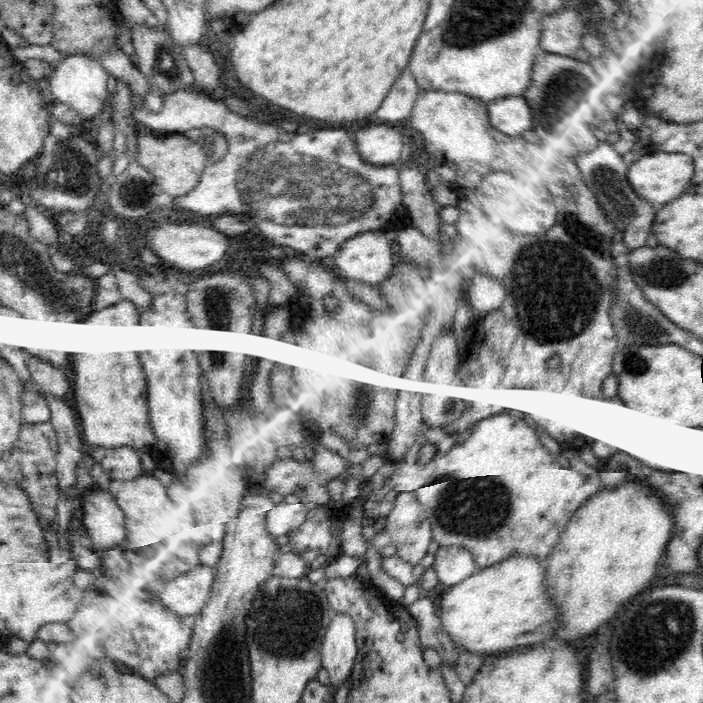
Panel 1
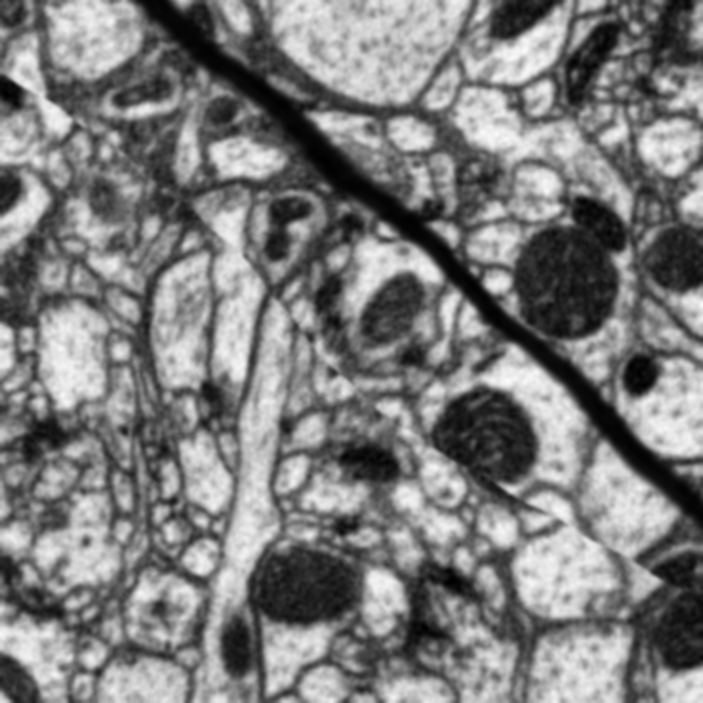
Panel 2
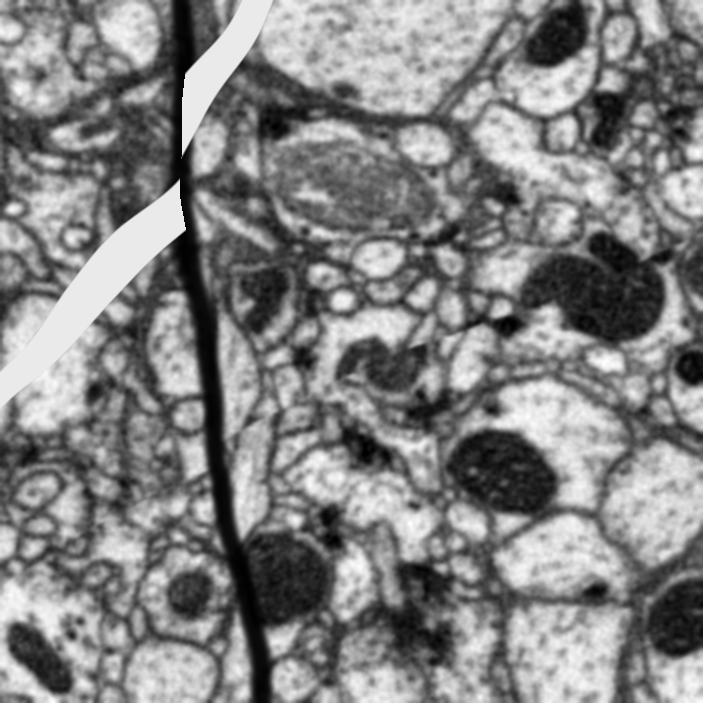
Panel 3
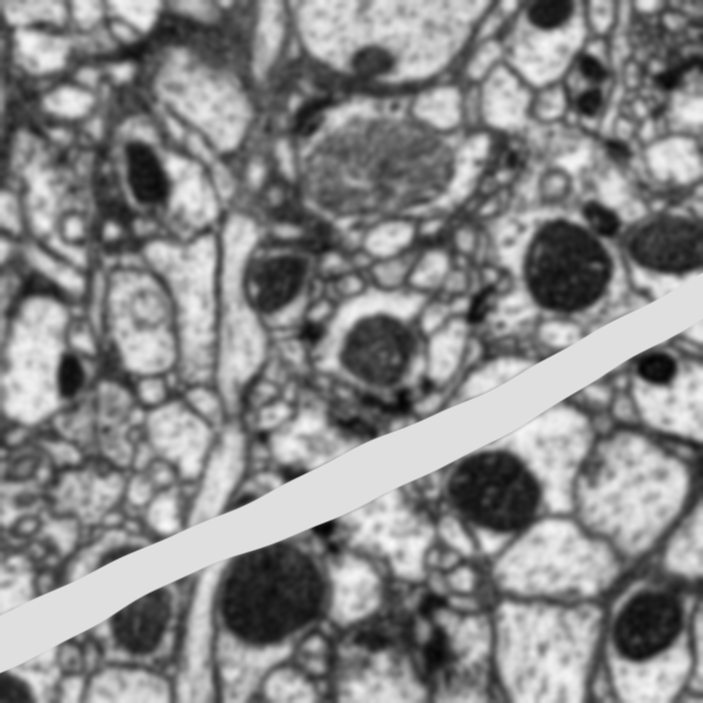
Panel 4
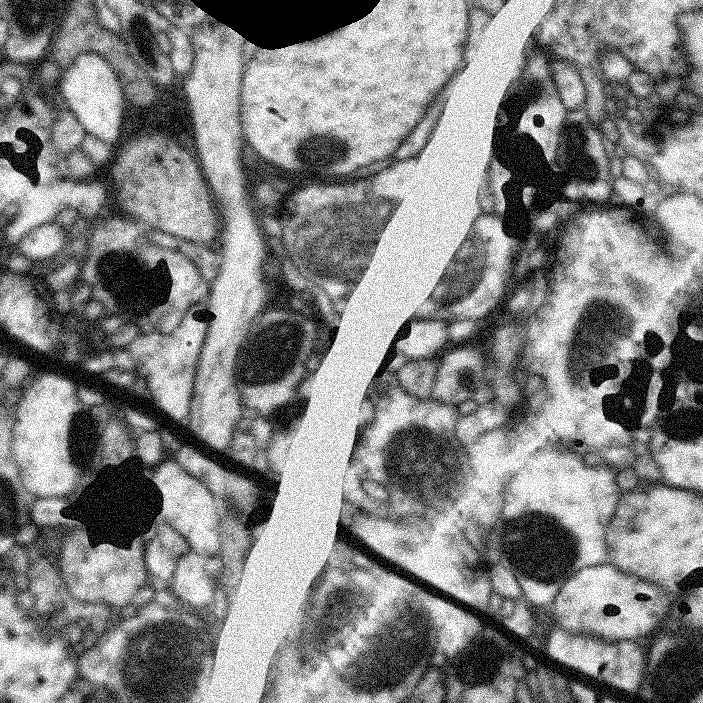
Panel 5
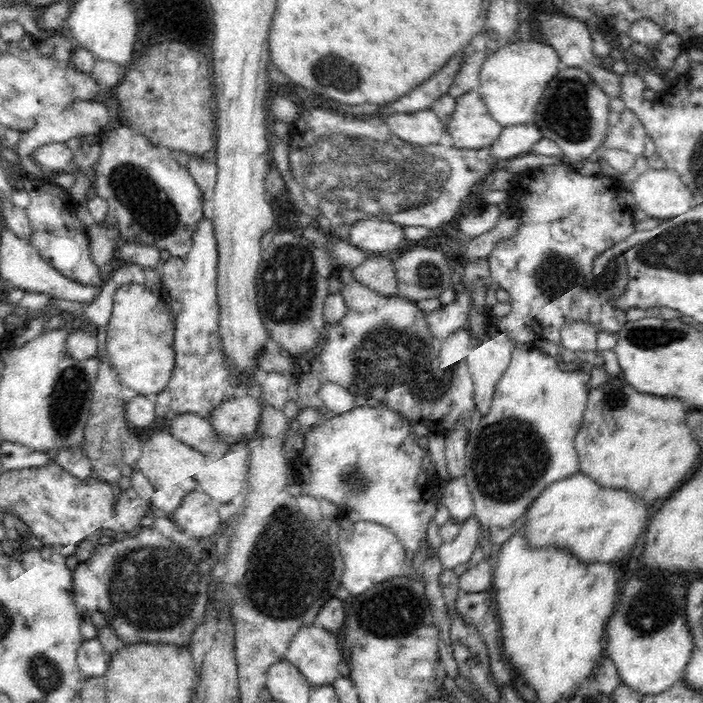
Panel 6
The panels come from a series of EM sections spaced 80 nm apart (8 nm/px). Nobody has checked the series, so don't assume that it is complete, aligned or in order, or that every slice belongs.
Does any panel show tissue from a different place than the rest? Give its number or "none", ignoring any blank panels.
none

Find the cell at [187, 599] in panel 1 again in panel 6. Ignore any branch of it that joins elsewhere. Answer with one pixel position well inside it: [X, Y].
[198, 515]

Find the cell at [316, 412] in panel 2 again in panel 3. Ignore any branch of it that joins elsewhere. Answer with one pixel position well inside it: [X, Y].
[292, 417]

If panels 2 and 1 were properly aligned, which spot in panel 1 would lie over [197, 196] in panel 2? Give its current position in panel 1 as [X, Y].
[131, 277]

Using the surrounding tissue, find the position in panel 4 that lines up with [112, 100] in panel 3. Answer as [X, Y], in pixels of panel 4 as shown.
[119, 69]

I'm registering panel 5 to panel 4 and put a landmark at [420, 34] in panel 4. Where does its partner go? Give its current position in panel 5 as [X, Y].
[372, 122]

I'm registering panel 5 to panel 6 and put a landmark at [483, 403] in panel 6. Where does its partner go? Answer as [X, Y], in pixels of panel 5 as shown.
[502, 501]

